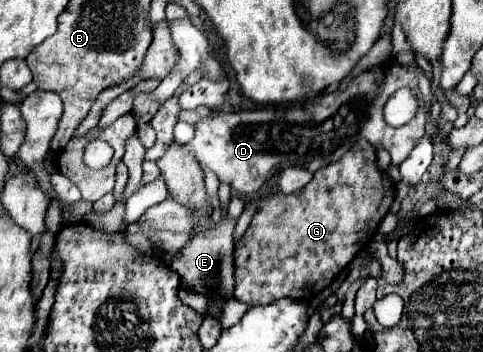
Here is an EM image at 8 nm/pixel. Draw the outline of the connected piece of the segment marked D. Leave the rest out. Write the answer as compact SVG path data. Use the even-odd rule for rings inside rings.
M391 58L383 66L361 72L343 92L315 96L301 108L241 110L229 114L213 110L195 124L195 136L185 148L203 168L213 170L221 182L229 184L239 194L257 192L279 164L283 164L283 168L299 166L317 172L319 168L337 162L361 138L371 142L373 148L387 150L391 164L399 166L423 138L427 118L425 104L419 100L419 112L409 124L401 128L385 124L383 106L401 86L417 90L417 72L399 64L397 58Z

